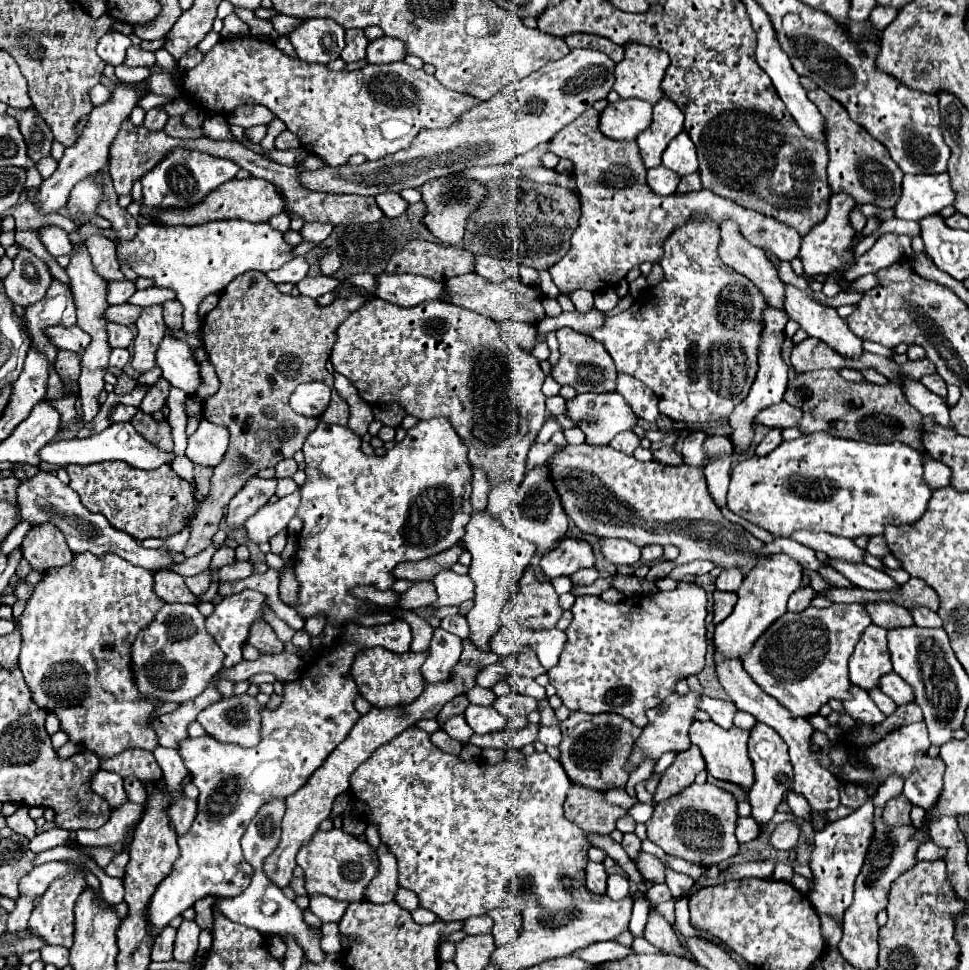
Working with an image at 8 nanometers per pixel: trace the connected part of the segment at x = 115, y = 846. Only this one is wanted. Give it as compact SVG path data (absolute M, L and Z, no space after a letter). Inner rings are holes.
M125 802L121 804L121 808L111 810L111 816L103 828L79 830L77 842L89 848L111 848L115 854L121 854L125 850L123 840L127 838L129 830L141 822L141 818L143 818L143 806Z

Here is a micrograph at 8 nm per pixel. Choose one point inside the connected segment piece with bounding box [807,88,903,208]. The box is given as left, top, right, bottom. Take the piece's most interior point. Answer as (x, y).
(859, 166)

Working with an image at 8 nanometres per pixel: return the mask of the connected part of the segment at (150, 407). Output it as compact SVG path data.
M159 378L157 384L149 386L149 392L147 392L147 396L143 398L143 402L141 402L139 408L141 408L145 414L153 414L153 412L157 412L157 410L161 410L161 408L165 406L167 396L169 396L169 382L167 382L165 378Z

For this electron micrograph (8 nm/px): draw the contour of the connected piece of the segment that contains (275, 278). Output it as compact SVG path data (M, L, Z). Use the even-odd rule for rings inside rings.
M297 256L293 258L291 262L283 264L281 268L277 270L269 270L267 272L267 278L275 284L281 284L281 282L291 282L291 284L297 284L299 280L303 280L307 276L307 270L309 270L309 264L305 262L303 256Z

